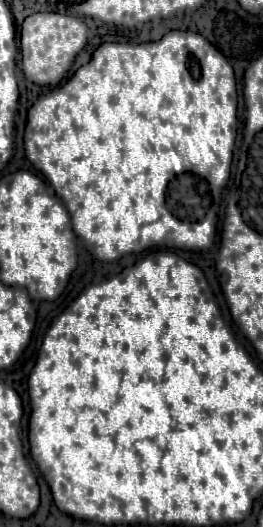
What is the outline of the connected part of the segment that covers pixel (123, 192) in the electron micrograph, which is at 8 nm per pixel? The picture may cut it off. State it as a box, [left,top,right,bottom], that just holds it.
[24,30,236,262]

